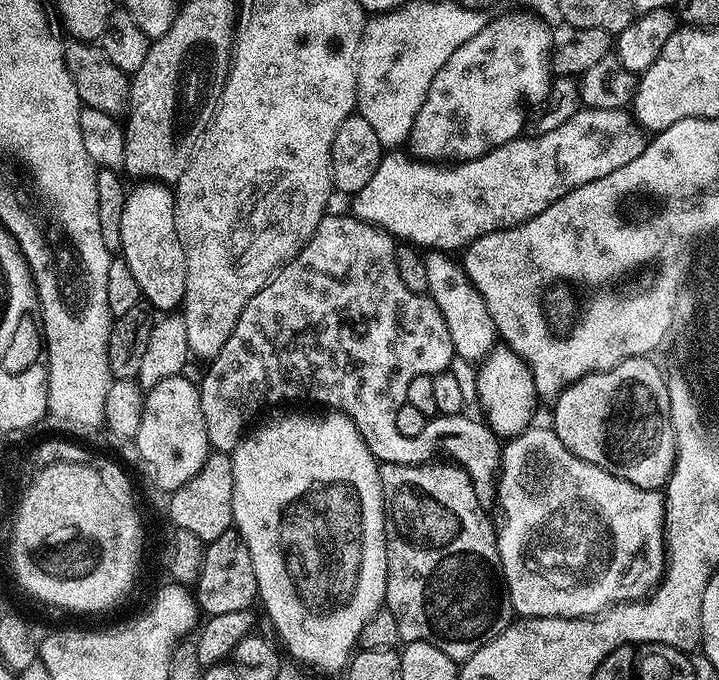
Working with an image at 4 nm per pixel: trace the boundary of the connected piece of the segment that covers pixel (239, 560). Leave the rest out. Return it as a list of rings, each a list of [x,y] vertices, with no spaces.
[[[230,530],[207,541],[203,559],[198,564],[194,595],[201,613],[208,616],[231,614],[233,610],[246,610],[257,603],[258,582],[254,574],[254,562],[241,533]]]

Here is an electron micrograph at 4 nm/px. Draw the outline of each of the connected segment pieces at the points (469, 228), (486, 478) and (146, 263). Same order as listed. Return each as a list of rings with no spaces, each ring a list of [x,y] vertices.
[[[581,107],[579,112],[562,122],[558,130],[550,130],[541,136],[521,135],[512,143],[498,146],[477,160],[466,160],[455,166],[417,162],[411,155],[403,156],[403,151],[392,150],[381,159],[378,170],[374,170],[374,178],[370,178],[370,182],[366,182],[366,186],[362,186],[362,190],[351,197],[350,212],[367,224],[379,226],[397,241],[413,246],[425,244],[425,249],[452,254],[455,248],[467,248],[471,240],[491,232],[501,232],[503,228],[513,228],[542,214],[542,210],[558,202],[558,198],[570,194],[570,190],[578,186],[586,186],[586,182],[614,174],[618,166],[634,162],[634,158],[642,154],[645,143],[645,129],[636,123],[631,111],[623,108]]]
[[[468,414],[458,416],[435,415],[431,417],[422,430],[410,441],[412,448],[420,448],[419,459],[424,462],[433,458],[440,458],[445,452],[445,457],[451,458],[461,468],[465,468],[468,477],[472,479],[474,490],[478,494],[478,502],[484,508],[491,509],[498,500],[498,477],[502,463],[502,440],[497,436],[483,419],[471,420]]]
[[[140,182],[136,189],[129,191],[121,216],[121,246],[119,255],[130,266],[140,287],[140,295],[157,308],[157,313],[168,314],[179,309],[184,303],[186,290],[186,254],[174,226],[176,197],[173,189],[164,182]]]

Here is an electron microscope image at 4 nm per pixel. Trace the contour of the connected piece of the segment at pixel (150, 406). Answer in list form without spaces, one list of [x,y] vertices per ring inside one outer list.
[[[177,375],[164,378],[153,388],[147,389],[142,410],[142,426],[138,426],[134,447],[140,451],[141,458],[148,463],[157,486],[165,488],[165,493],[171,494],[186,482],[190,482],[190,478],[194,478],[194,474],[202,468],[202,462],[206,460],[210,451],[206,434],[206,418],[202,418],[199,387],[187,378]]]

